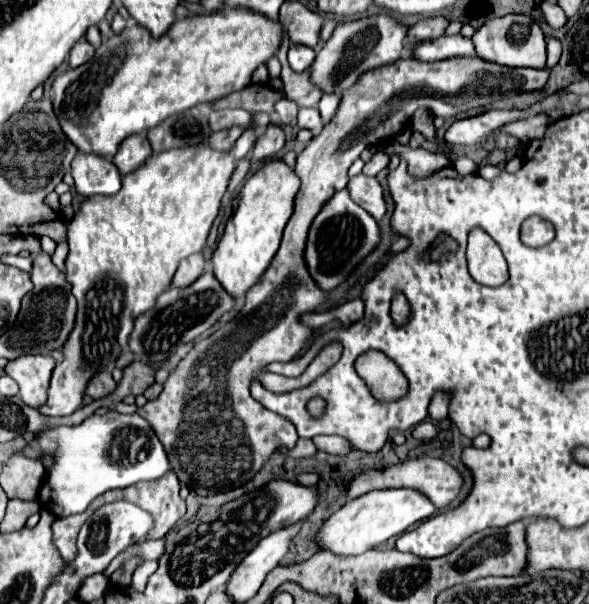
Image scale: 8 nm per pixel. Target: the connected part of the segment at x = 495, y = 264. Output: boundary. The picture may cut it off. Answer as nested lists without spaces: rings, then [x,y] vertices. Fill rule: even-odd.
[[[480,228],[468,236],[468,270],[484,286],[500,286],[508,278],[506,260],[496,242]]]

